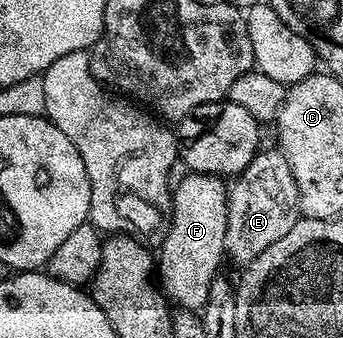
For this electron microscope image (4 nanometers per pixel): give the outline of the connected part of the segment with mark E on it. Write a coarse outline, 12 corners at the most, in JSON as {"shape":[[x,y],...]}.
{"shape":[[278,147],[227,193],[225,256],[251,264],[301,218]]}

